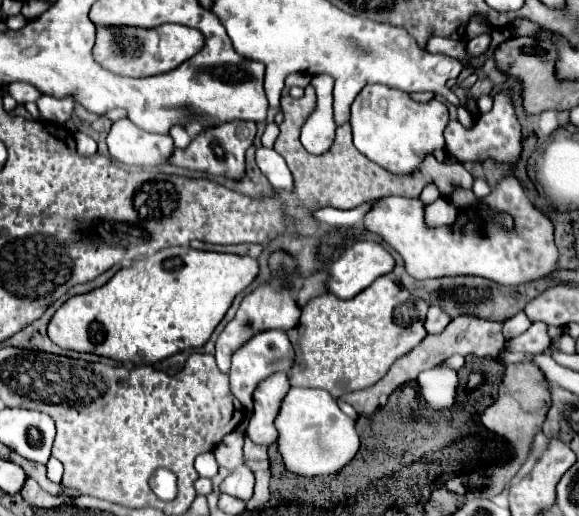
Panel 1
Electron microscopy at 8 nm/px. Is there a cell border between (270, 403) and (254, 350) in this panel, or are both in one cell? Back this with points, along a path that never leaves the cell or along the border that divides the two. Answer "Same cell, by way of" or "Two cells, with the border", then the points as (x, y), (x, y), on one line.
Two cells, with the border (249, 416), (254, 411), (254, 392), (256, 391), (256, 388), (264, 380), (267, 380), (270, 376), (276, 375), (277, 373), (286, 374)

